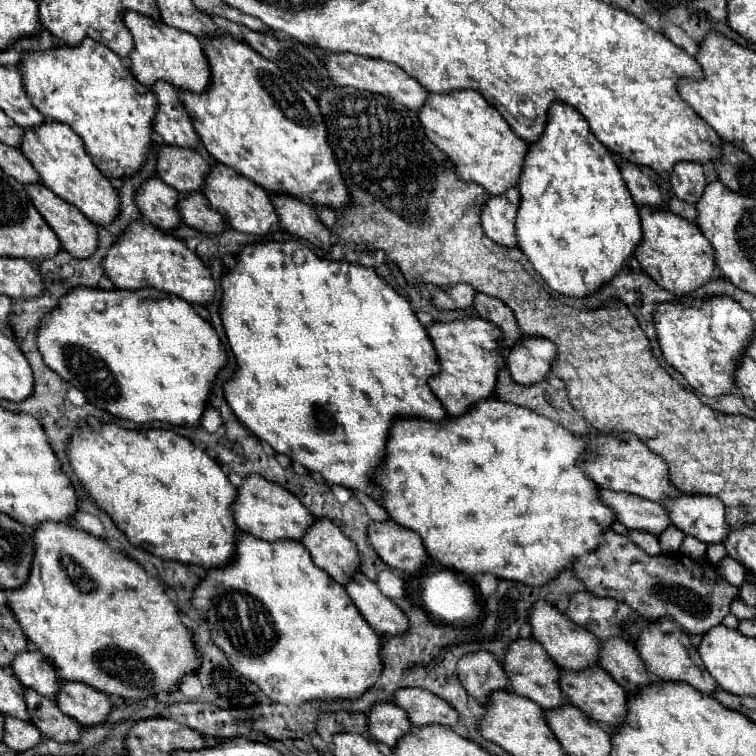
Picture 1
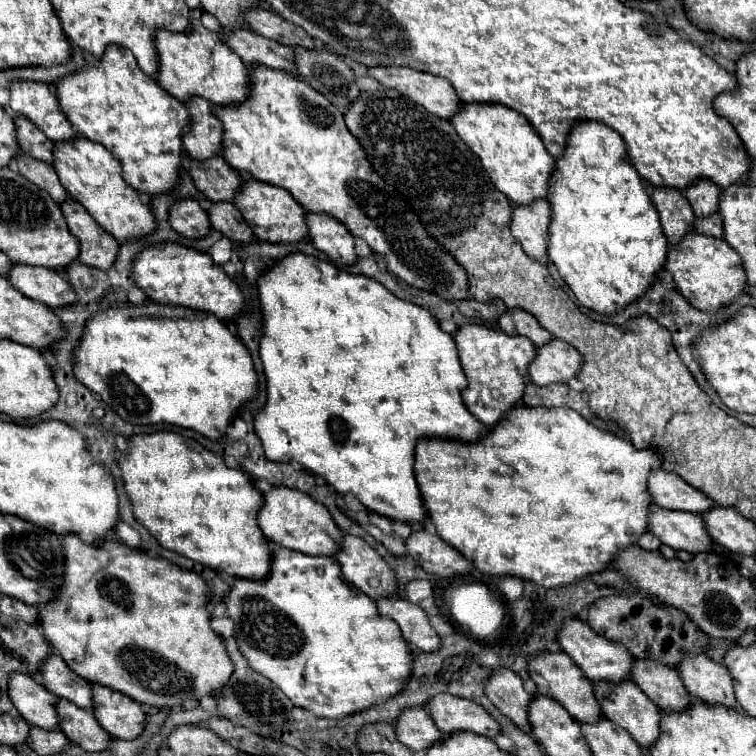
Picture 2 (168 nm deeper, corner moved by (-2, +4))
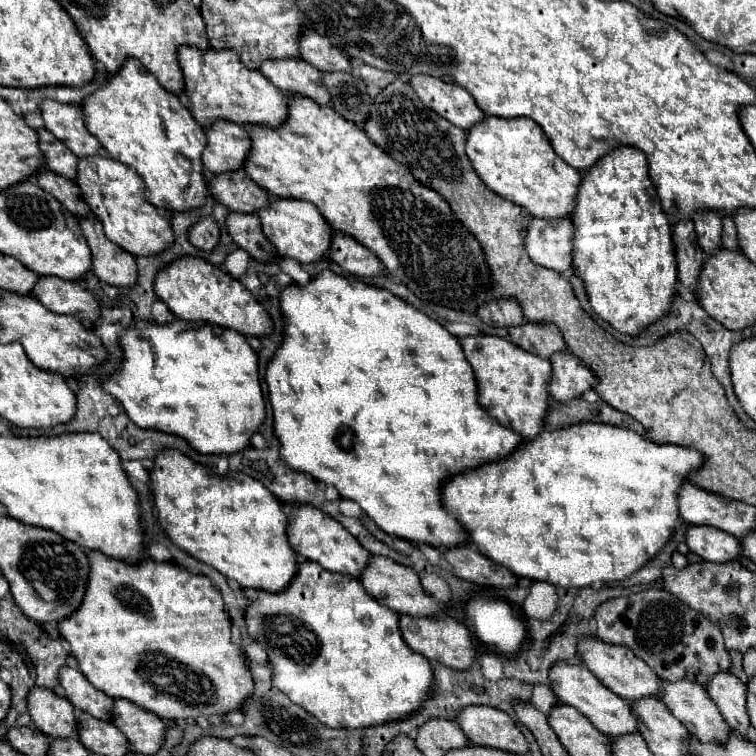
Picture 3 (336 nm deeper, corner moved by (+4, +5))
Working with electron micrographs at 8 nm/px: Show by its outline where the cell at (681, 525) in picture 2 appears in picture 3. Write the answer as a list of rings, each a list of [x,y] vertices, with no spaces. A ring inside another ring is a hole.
[[[691,526],[687,530],[687,546],[703,560],[715,562],[715,564],[739,560],[743,556],[741,542],[737,542],[737,538],[733,538],[731,534],[713,530],[711,526]]]

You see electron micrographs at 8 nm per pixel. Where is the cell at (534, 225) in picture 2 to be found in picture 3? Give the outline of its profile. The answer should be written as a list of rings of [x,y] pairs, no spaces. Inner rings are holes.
[[[531,218],[525,238],[527,254],[533,262],[565,272],[573,268],[573,222]]]

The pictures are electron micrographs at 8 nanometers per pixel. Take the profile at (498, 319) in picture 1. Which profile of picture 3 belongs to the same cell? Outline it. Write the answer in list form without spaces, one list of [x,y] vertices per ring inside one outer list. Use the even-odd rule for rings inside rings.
[[[529,322],[525,326],[509,328],[509,336],[513,344],[541,358],[549,358],[555,352],[567,352],[567,346],[557,326],[537,326]]]

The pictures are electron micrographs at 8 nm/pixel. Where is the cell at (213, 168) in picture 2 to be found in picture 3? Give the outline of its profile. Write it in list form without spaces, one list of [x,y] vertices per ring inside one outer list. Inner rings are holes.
[[[237,170],[235,174],[219,174],[209,182],[209,190],[233,212],[243,214],[255,214],[257,210],[263,210],[269,206],[271,198],[259,184],[255,184],[243,170]]]

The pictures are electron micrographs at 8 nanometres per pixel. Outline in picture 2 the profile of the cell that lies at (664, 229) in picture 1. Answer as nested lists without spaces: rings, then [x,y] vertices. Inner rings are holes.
[[[689,231],[679,243],[669,245],[665,271],[673,275],[677,291],[697,309],[715,313],[721,305],[727,305],[733,297],[745,289],[745,271],[739,255],[727,245],[725,239],[707,237],[697,231]]]

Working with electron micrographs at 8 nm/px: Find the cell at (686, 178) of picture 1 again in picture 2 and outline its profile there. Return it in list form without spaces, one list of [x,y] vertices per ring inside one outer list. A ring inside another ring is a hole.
[[[697,179],[693,185],[685,189],[685,197],[693,207],[693,213],[699,215],[711,215],[717,211],[721,189],[709,181],[709,179]]]

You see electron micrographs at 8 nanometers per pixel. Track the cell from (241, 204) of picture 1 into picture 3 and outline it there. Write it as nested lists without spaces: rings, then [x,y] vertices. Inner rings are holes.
[[[273,200],[267,210],[257,212],[261,218],[263,234],[275,244],[279,254],[283,258],[295,258],[303,264],[319,262],[329,254],[333,228],[325,222],[321,212],[311,204],[303,200]]]

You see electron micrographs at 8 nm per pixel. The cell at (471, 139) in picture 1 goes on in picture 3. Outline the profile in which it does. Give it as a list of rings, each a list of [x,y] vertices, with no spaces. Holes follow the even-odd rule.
[[[487,116],[469,130],[467,156],[479,172],[479,178],[493,192],[523,206],[531,216],[549,220],[571,218],[581,184],[581,172],[573,170],[563,158],[555,156],[549,138],[531,118],[505,120]]]

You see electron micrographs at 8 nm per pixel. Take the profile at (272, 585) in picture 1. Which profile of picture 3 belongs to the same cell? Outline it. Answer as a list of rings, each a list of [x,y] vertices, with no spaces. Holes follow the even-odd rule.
[[[317,562],[299,564],[299,574],[283,592],[259,590],[259,600],[245,612],[247,632],[269,654],[273,684],[295,704],[309,710],[329,728],[369,728],[409,718],[433,694],[433,668],[425,656],[411,650],[399,630],[399,612],[369,596],[357,578],[335,574]]]

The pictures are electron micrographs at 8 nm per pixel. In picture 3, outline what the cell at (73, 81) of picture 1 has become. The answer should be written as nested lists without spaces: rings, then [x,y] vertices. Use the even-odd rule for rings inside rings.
[[[127,60],[123,68],[109,78],[105,86],[101,86],[95,94],[85,98],[83,102],[85,124],[99,138],[109,156],[125,166],[137,170],[137,174],[145,182],[145,198],[163,210],[195,210],[205,206],[207,202],[207,180],[203,174],[201,152],[207,146],[207,136],[203,128],[197,124],[193,114],[181,104],[181,100],[167,92],[159,80],[145,70],[139,60]]]

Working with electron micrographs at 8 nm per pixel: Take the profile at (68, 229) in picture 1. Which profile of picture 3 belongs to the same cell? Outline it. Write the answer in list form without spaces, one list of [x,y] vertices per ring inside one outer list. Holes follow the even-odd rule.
[[[95,216],[81,218],[81,230],[93,254],[93,274],[99,276],[101,282],[123,288],[131,288],[133,284],[137,284],[139,272],[135,256],[113,244],[105,236],[103,224]]]

